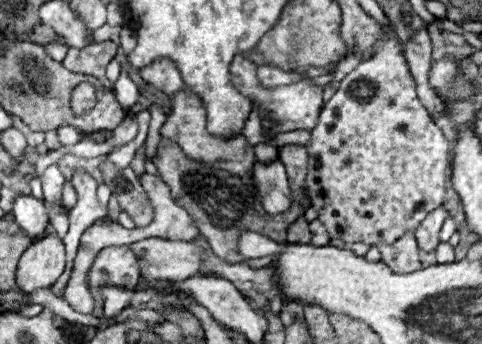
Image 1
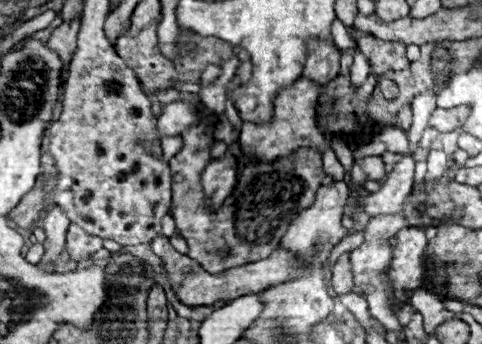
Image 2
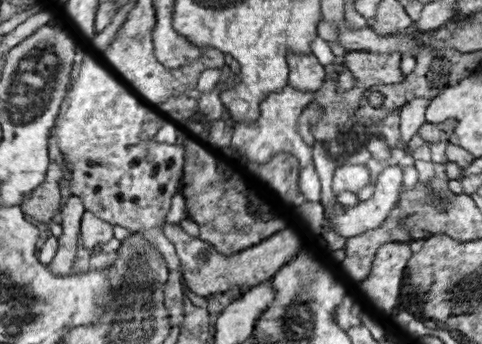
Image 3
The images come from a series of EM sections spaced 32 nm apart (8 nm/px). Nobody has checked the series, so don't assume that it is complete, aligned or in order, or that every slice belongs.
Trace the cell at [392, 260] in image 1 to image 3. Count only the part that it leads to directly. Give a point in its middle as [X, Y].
[93, 230]

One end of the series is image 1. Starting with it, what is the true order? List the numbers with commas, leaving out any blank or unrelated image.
1, 2, 3

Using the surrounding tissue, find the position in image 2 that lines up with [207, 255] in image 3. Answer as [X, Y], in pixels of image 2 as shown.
[194, 271]

